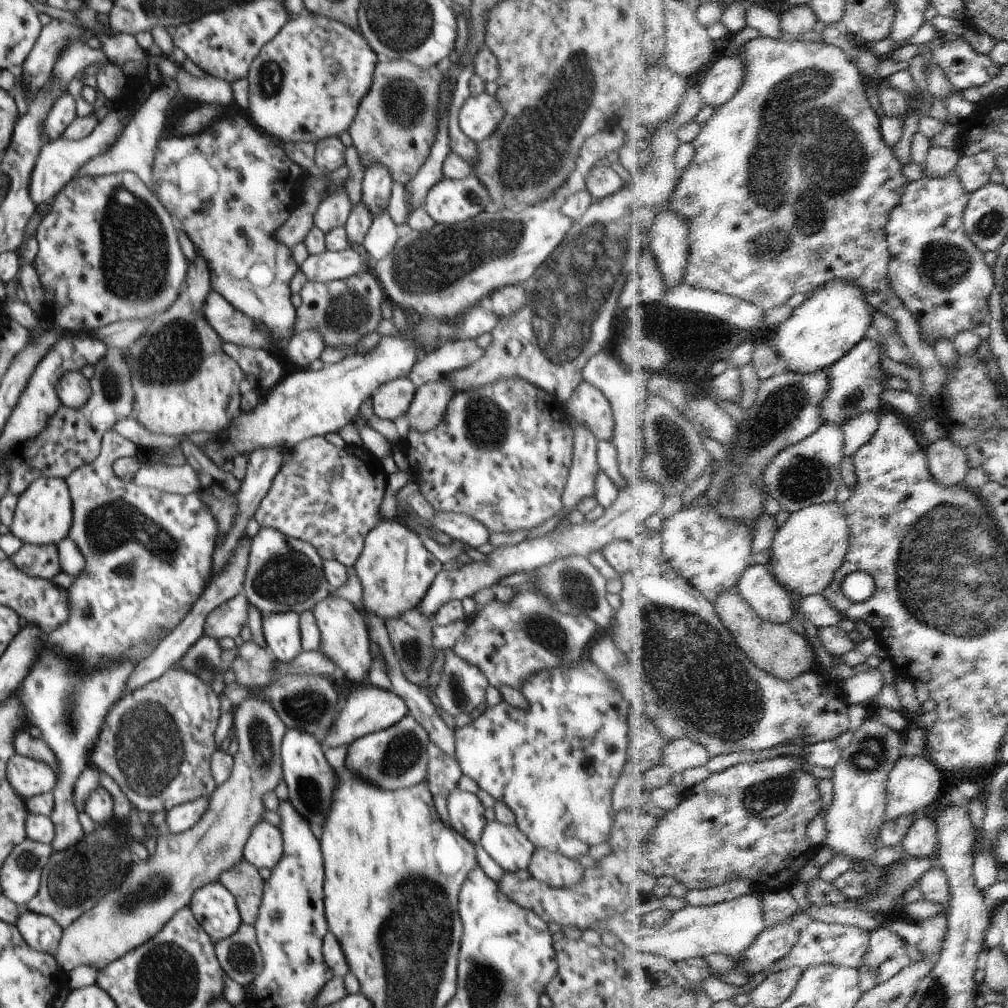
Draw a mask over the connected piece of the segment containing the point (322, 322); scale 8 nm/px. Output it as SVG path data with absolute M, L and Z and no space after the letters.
M374 271L327 283L308 281L300 294L302 303L297 308L293 332L322 331L325 348L338 348L343 344L355 347L362 337L376 332L383 319L379 308L382 308L384 301L389 300Z

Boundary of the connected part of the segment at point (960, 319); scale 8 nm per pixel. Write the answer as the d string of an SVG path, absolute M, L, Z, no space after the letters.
M958 172L947 177L925 176L906 189L887 226L889 251L893 258L889 273L894 290L918 319L922 338L934 348L942 339L954 340L964 330L974 331L989 320L991 314L997 272L986 262L985 252L966 232L965 212L972 197Z

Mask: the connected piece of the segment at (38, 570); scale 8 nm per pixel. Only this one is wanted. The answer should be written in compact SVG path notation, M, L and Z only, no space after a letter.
M23 544L16 554L8 558L18 570L31 577L50 581L62 571L56 545Z

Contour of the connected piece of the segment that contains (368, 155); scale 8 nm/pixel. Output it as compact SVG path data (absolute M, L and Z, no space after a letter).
M406 59L376 63L371 89L360 101L349 126L352 144L365 169L371 165L385 166L393 182L403 186L416 176L437 137L437 115L445 78L443 70L446 69L445 64L422 68Z

